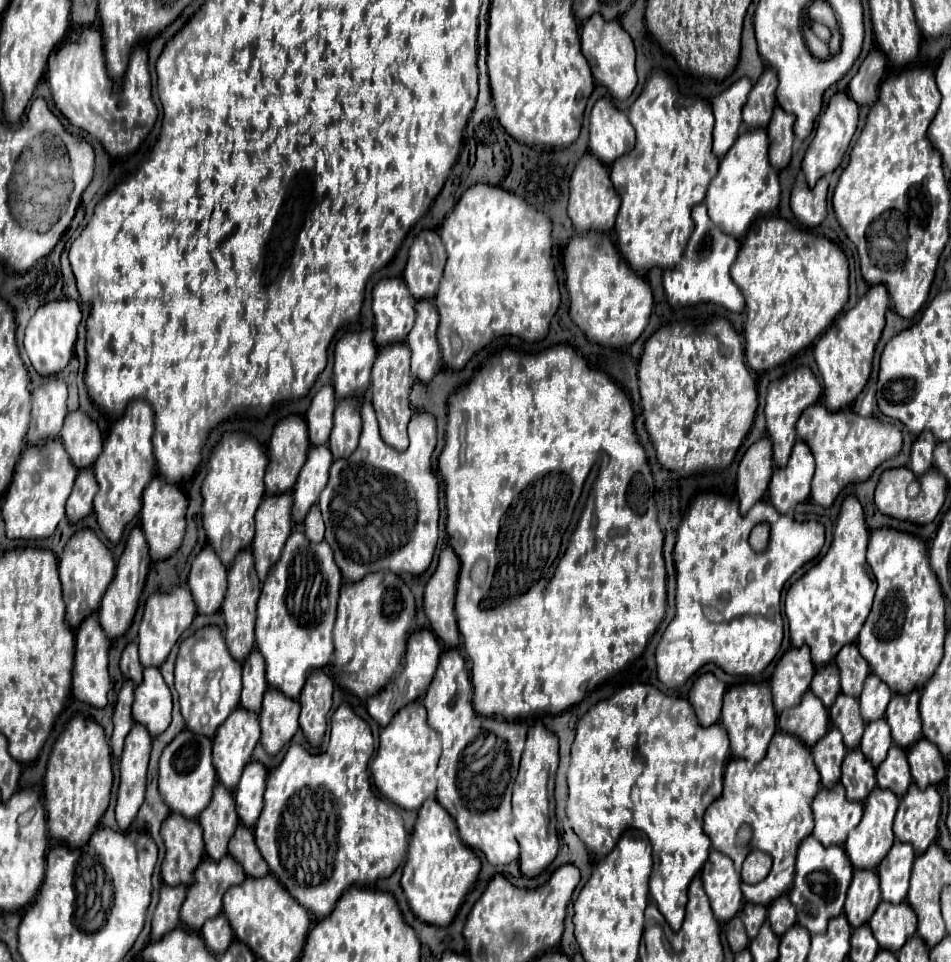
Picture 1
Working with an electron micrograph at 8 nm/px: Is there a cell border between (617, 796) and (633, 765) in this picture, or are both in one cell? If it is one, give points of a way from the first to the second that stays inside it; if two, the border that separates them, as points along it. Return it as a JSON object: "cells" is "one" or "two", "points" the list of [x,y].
{"cells":"one","points":[[627,782]]}

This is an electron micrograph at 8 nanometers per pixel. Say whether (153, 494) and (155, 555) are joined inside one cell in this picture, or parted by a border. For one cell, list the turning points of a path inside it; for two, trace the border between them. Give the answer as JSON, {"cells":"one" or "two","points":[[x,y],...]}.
{"cells":"one","points":[[149,518]]}

